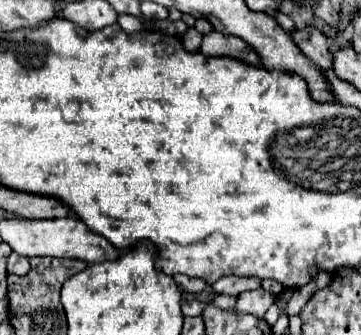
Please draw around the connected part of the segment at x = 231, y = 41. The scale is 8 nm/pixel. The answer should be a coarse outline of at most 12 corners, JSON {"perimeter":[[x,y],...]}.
{"perimeter":[[222,32],[204,36],[200,50],[208,56],[232,56],[262,64],[258,52],[242,38]]}

